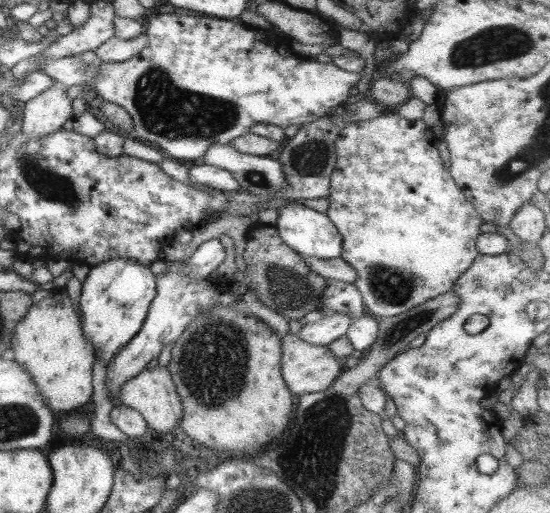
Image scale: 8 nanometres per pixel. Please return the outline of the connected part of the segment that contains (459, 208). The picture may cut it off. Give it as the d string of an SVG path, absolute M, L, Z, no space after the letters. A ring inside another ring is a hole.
M391 113L375 116L375 119L348 123L339 131L339 135L335 139L335 154L337 156L335 167L330 175L329 208L326 214L336 225L339 235L342 237L340 257L349 263L359 275L353 285L361 293L364 307L379 320L403 313L403 311L425 303L428 299L452 291L456 279L459 279L472 266L474 259L480 254L477 242L478 237L482 234L481 223L484 220L473 207L473 204L467 201L456 181L451 177L449 170L445 169L444 162L439 155L438 144L439 140L434 135L433 130L422 119L411 121Z

